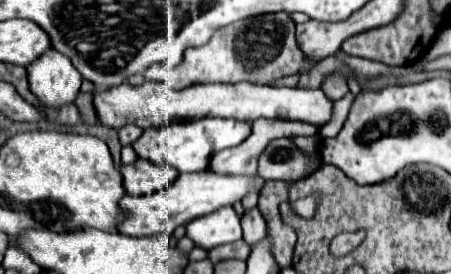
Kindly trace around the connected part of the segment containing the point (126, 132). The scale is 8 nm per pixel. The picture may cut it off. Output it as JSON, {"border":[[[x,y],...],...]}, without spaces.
{"border":[[[123,126],[121,130],[119,130],[119,140],[121,140],[121,144],[123,146],[127,146],[127,144],[133,144],[139,136],[141,136],[141,128],[137,128],[137,126]]]}

